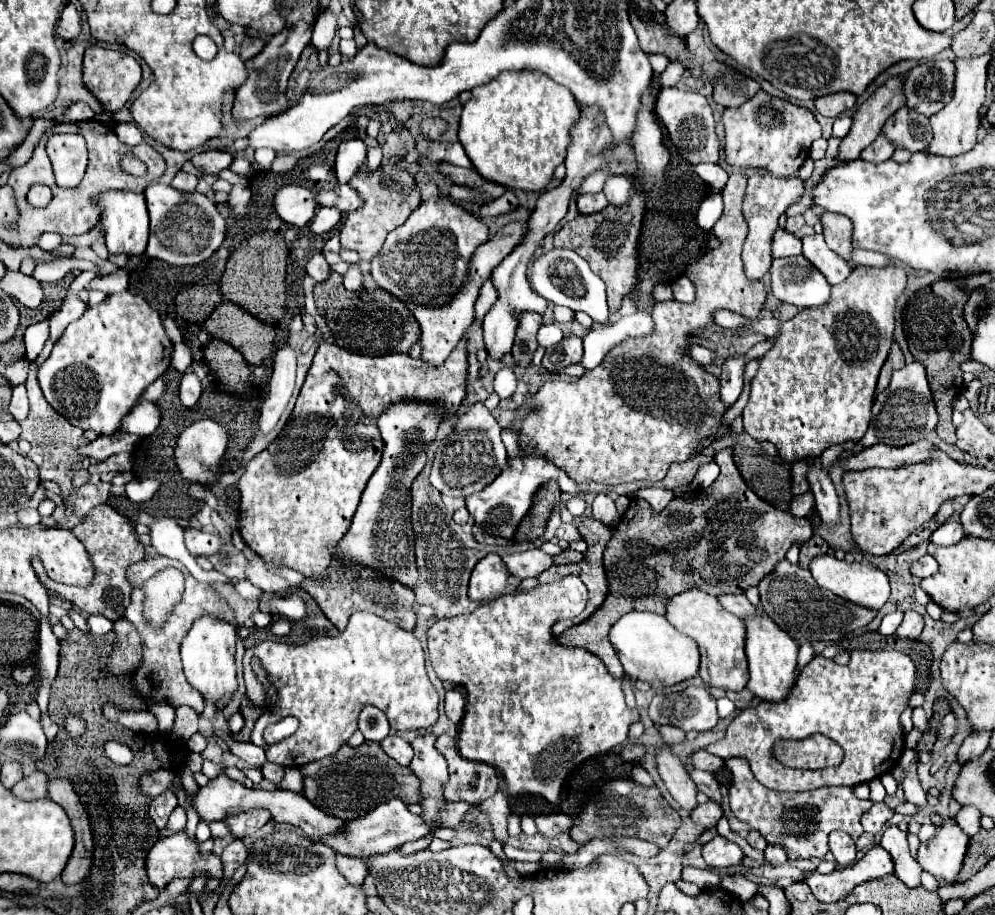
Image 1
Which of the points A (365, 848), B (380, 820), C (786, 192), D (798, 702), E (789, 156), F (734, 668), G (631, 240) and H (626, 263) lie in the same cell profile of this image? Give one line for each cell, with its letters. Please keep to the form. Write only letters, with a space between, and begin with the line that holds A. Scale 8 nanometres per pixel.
A B
C
D
E
F
G H

